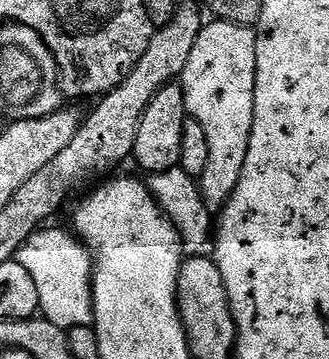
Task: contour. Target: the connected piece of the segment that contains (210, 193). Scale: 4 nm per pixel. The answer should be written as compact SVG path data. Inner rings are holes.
M218 19L204 24L197 37L197 43L190 52L189 61L181 76L185 107L188 118L205 130L209 139L209 164L197 180L199 190L203 193L205 207L213 215L222 214L229 203L237 183L241 179L241 171L245 167L245 155L249 151L249 135L253 131L253 107L255 106L255 80L257 79L257 33L252 26L234 25L232 21Z

